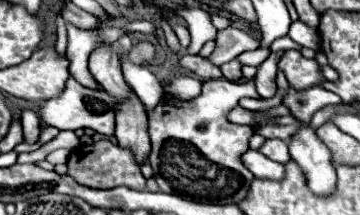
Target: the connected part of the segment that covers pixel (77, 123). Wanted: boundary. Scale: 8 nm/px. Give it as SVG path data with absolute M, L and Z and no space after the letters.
M74 78L66 82L66 88L62 94L50 98L40 106L40 118L44 124L54 126L58 130L78 130L78 128L90 128L98 134L112 136L114 134L114 102L112 96L108 96L104 90L88 90L80 86Z

